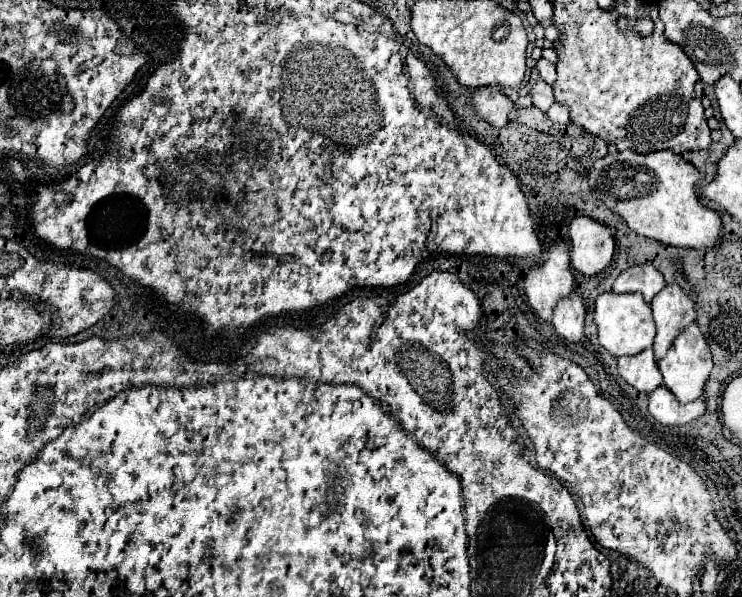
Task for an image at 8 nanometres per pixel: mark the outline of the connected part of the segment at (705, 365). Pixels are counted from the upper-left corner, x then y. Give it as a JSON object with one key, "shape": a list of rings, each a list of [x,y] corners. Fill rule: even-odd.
{"shape":[[[690,324],[686,326],[672,342],[670,350],[666,352],[666,356],[658,362],[660,372],[664,376],[664,386],[670,388],[670,392],[684,404],[688,400],[696,400],[698,396],[702,396],[704,390],[704,382],[712,370],[712,356],[710,356],[710,348],[706,344],[706,338],[702,336],[698,324]]]}

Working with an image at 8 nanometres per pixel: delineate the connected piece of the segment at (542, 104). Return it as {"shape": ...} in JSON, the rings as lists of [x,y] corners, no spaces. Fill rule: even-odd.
{"shape":[[[538,80],[536,86],[530,90],[532,102],[536,108],[540,108],[542,112],[548,112],[548,108],[554,104],[554,92],[552,86],[548,86],[544,80]]]}

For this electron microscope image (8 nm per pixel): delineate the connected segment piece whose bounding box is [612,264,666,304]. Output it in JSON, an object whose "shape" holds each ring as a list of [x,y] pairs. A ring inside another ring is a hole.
{"shape":[[[638,264],[628,270],[624,270],[616,280],[612,290],[618,294],[624,292],[640,292],[644,300],[650,304],[650,300],[666,286],[664,276],[652,266],[652,264]]]}

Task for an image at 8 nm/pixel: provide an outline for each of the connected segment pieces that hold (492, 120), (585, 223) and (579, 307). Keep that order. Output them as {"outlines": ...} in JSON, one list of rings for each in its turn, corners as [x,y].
{"outlines":[[[[480,88],[472,98],[472,106],[480,118],[496,128],[506,126],[510,112],[516,110],[516,104],[498,88]]],[[[576,216],[570,224],[568,236],[572,242],[570,260],[572,260],[574,270],[582,272],[584,276],[592,276],[592,274],[600,274],[610,264],[610,260],[614,256],[614,238],[612,238],[612,232],[608,226],[602,226],[588,216]]],[[[572,290],[570,296],[558,300],[556,308],[554,308],[554,316],[552,316],[552,326],[556,330],[556,334],[560,334],[566,342],[582,342],[584,338],[584,302],[582,296]]]]}

